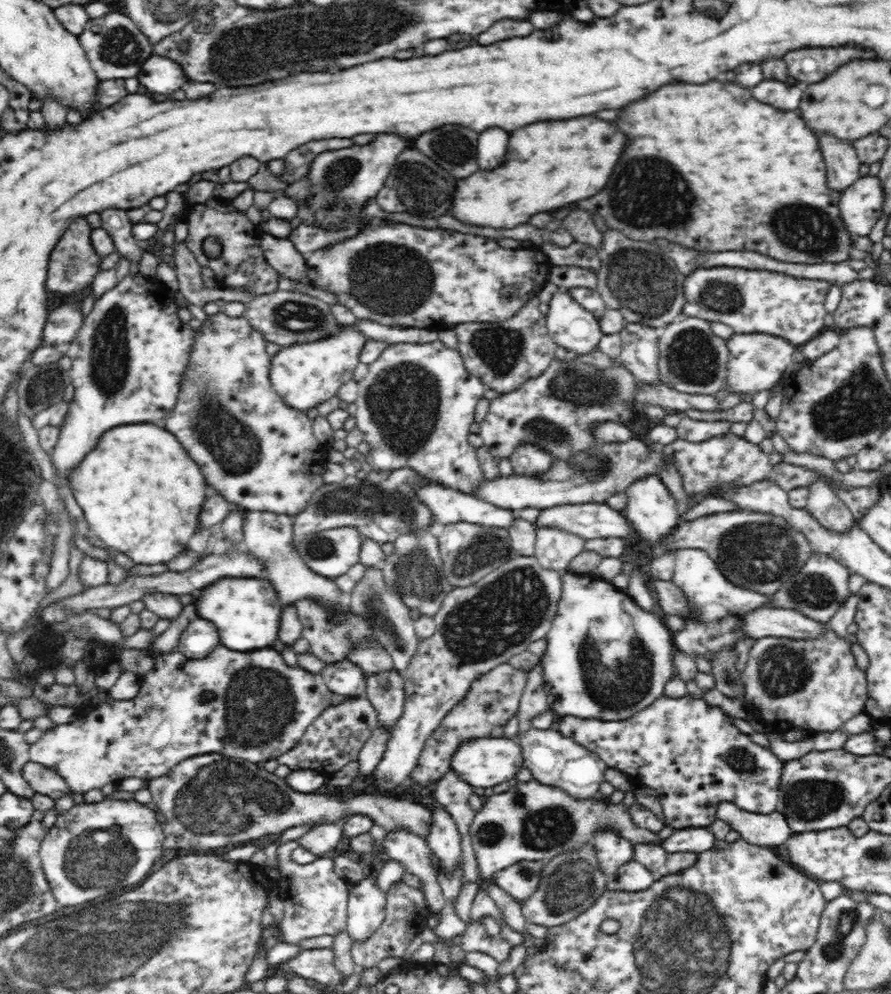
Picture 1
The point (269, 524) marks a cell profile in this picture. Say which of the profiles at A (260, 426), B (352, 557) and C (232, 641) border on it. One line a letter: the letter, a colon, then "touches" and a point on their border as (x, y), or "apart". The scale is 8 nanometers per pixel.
A: touches (268, 511)
B: touches (312, 569)
C: touches (276, 591)

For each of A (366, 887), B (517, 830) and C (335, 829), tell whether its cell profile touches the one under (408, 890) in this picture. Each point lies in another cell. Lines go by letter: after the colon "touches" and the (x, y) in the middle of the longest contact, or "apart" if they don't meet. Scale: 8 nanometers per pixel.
A: touches (375, 928)
B: apart
C: apart

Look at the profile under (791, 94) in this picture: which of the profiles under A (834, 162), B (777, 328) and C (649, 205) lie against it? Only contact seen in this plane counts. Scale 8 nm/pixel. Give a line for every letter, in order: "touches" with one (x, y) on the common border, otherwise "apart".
A: apart
B: apart
C: touches (771, 105)

